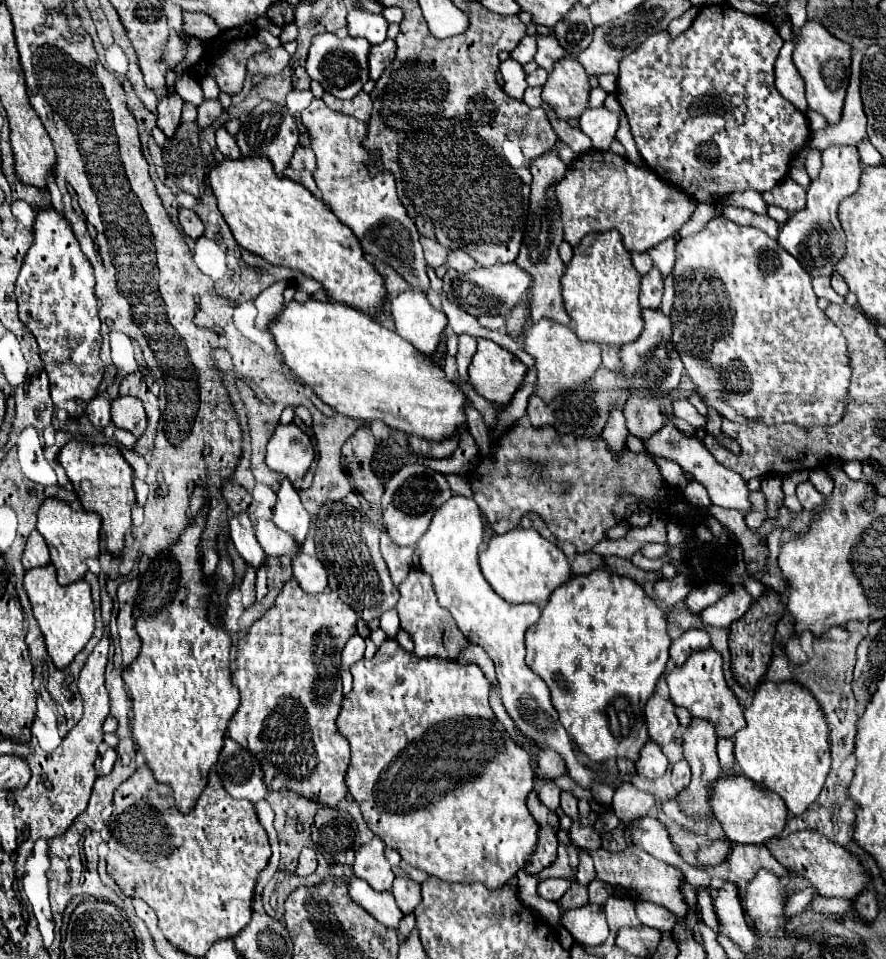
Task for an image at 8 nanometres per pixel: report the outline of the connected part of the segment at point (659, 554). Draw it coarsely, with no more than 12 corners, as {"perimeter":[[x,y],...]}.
{"perimeter":[[645,543],[641,553],[647,559],[663,559],[669,545]]}

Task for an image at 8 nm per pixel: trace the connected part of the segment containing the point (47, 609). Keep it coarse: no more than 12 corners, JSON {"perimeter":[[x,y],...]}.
{"perimeter":[[55,567],[29,569],[23,587],[55,667],[93,635],[85,579],[59,585]]}

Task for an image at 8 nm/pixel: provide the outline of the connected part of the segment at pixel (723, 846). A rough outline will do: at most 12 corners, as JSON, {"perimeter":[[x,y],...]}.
{"perimeter":[[715,841],[699,851],[703,865],[719,865],[729,851],[729,845]]}

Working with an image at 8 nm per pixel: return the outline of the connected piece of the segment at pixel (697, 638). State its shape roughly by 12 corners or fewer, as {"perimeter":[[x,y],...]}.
{"perimeter":[[705,629],[685,631],[671,643],[671,657],[683,665],[693,651],[709,649]]}

